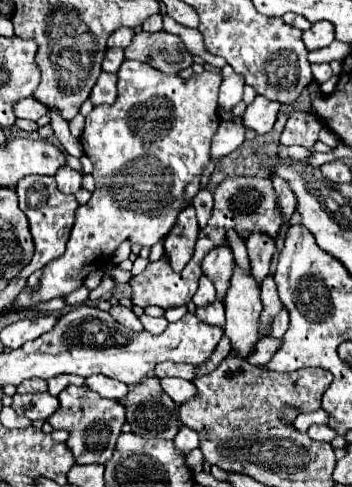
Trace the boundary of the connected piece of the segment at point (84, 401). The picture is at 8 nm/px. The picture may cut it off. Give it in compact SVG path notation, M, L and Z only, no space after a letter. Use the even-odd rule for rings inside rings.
M70 384L60 394L60 408L48 418L48 422L56 430L68 430L70 438L70 450L78 464L106 464L112 458L112 450L116 446L116 440L120 436L122 424L126 422L126 410L122 410L122 404L116 400L106 400L92 390L86 390L86 386L74 386Z

